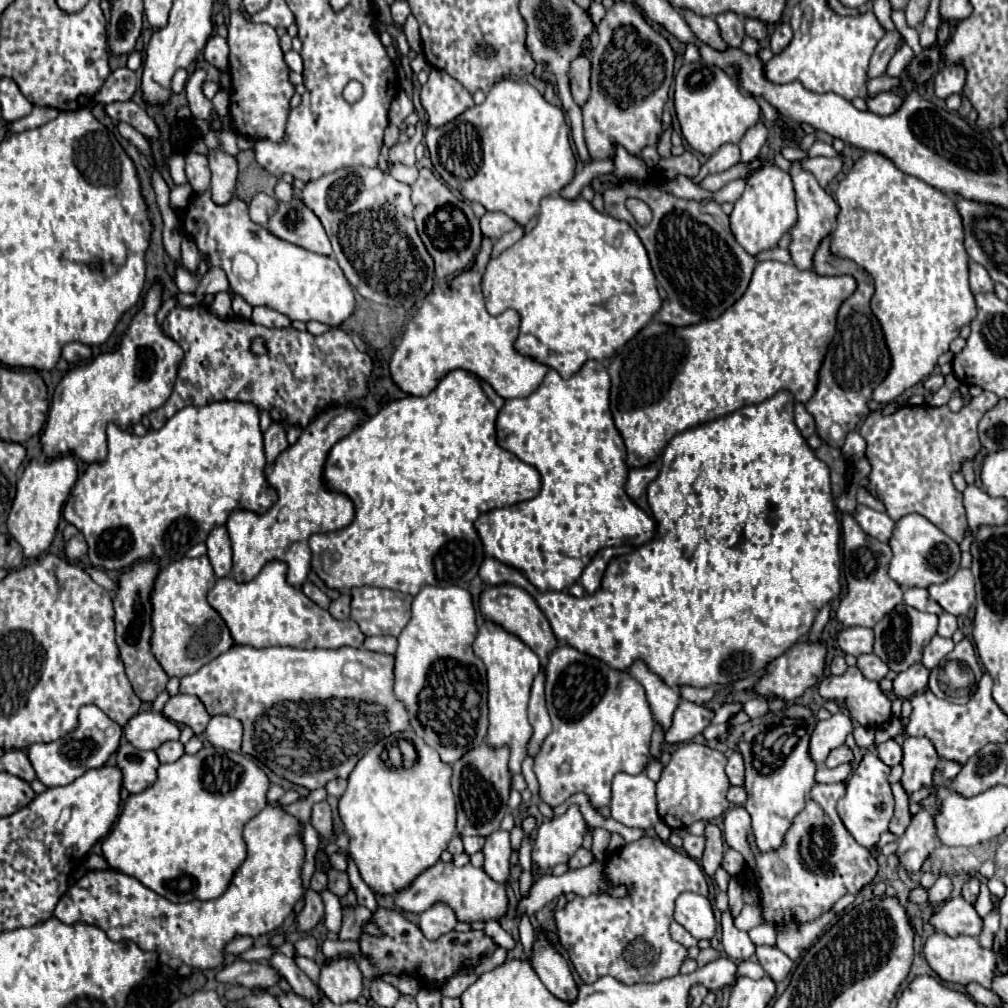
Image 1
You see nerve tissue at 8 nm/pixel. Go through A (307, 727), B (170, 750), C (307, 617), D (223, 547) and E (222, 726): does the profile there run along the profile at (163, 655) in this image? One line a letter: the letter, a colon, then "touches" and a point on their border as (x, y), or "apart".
A: touches (207, 662)
B: apart
C: touches (218, 613)
D: touches (211, 566)
E: apart

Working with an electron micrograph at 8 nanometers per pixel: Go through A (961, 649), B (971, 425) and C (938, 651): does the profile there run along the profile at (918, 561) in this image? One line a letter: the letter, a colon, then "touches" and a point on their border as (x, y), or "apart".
A: apart
B: touches (931, 523)
C: apart

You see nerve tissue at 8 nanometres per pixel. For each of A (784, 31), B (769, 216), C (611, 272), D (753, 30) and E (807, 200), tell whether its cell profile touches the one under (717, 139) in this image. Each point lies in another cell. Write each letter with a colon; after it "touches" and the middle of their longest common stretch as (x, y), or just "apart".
A: apart
B: apart
C: apart
D: apart
E: apart

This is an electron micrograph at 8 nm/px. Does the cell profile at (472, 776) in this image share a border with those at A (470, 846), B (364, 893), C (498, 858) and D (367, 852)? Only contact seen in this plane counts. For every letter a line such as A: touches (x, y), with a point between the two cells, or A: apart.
A: touches (473, 835)
B: apart
C: touches (493, 831)
D: touches (455, 798)

